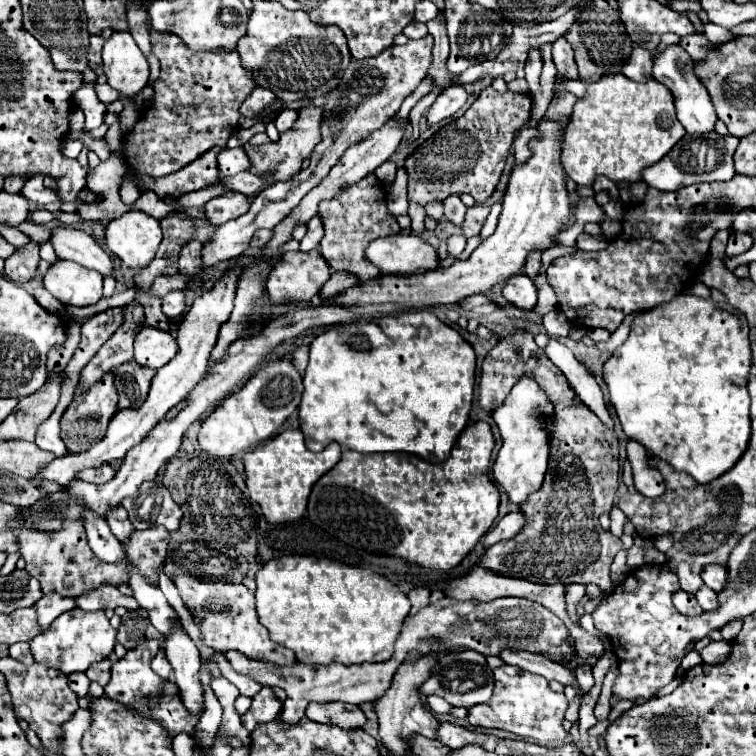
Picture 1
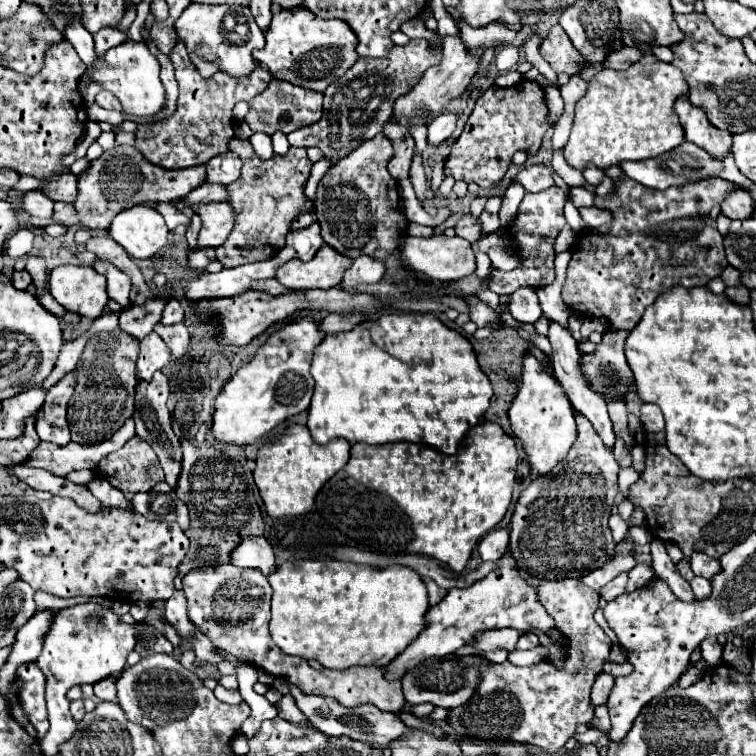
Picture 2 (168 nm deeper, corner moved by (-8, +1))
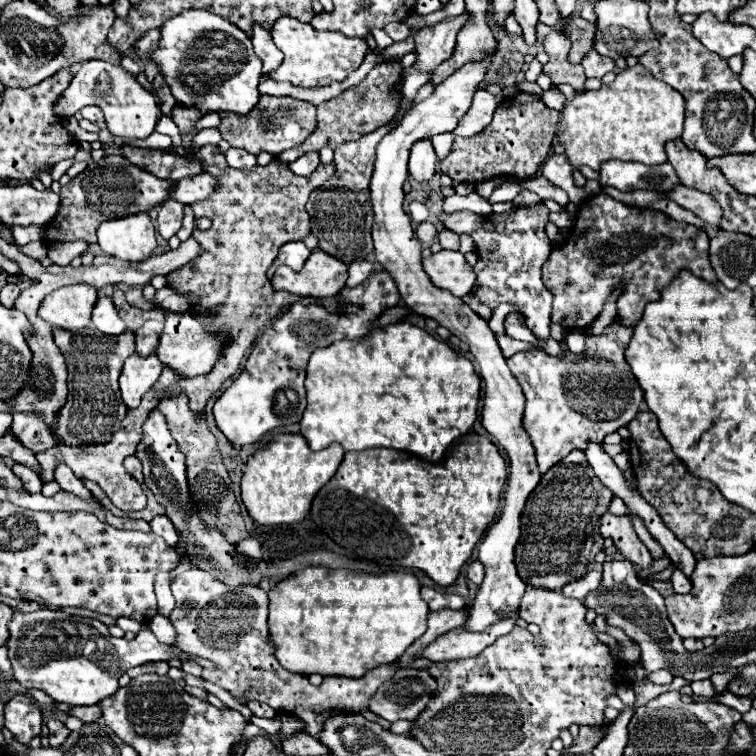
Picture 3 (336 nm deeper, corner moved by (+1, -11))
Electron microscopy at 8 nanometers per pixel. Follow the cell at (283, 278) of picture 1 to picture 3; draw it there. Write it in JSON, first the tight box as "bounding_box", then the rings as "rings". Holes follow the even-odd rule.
{"bounding_box":[271,250,347,296],"rings":[[[313,250],[307,264],[295,272],[287,266],[279,266],[271,278],[275,290],[287,290],[297,296],[335,296],[347,280],[347,266],[327,252]]]}

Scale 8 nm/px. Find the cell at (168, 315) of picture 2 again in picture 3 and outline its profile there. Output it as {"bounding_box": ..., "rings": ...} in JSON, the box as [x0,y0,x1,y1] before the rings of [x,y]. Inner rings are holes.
{"bounding_box":[135,320,163,356],"rings":[[[149,320],[145,322],[137,332],[135,332],[135,352],[139,356],[149,356],[155,348],[157,348],[157,340],[159,340],[159,334],[163,330],[163,322],[157,322],[157,320]]]}

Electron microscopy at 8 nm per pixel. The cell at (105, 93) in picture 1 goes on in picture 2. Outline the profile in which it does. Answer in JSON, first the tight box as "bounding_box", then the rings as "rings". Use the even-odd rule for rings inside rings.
{"bounding_box":[96,92,122,111],"rings":[[[98,92],[96,96],[96,104],[102,106],[102,108],[108,108],[108,110],[118,110],[122,111],[122,106],[118,99],[113,94],[108,94],[108,92]]]}

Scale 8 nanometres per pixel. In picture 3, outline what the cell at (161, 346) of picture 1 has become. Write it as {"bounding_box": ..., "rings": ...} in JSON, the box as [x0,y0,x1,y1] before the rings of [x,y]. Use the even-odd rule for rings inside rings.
{"bounding_box":[119,354,163,408],"rings":[[[137,354],[129,356],[123,364],[123,372],[119,376],[121,386],[121,398],[127,408],[137,408],[141,402],[141,396],[153,388],[153,384],[159,380],[163,370],[163,364],[155,360],[155,356],[141,358]]]}

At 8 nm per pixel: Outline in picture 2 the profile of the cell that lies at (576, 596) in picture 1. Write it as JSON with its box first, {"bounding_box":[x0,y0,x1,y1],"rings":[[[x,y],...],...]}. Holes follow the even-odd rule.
{"bounding_box":[448,580,610,752],"rings":[[[540,580],[540,590],[548,590],[548,614],[556,620],[556,628],[566,636],[568,644],[566,650],[566,664],[562,668],[552,666],[548,660],[542,660],[534,666],[520,668],[510,664],[508,660],[504,664],[492,664],[490,668],[480,668],[482,680],[478,684],[478,690],[470,702],[464,706],[456,706],[448,714],[448,724],[454,730],[454,738],[504,738],[514,740],[522,744],[532,744],[538,748],[544,748],[548,752],[558,752],[564,748],[564,744],[574,736],[576,724],[590,724],[594,710],[590,708],[590,688],[596,680],[596,676],[602,672],[602,664],[608,658],[610,652],[610,638],[604,634],[604,630],[594,622],[592,614],[598,608],[600,594],[588,586],[584,586],[580,580]]]}

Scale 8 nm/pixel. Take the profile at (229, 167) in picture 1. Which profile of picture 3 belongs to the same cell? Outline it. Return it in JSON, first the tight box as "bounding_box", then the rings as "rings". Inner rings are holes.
{"bounding_box":[169,172,217,204],"rings":[[[205,172],[187,180],[177,180],[171,188],[169,200],[177,200],[179,204],[193,204],[197,200],[205,200],[215,190],[215,182],[217,180]]]}

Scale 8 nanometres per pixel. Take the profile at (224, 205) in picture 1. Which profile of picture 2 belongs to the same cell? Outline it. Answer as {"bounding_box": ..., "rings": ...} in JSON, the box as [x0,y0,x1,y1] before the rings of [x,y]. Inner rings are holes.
{"bounding_box":[196,202,236,246],"rings":[[[210,202],[196,206],[202,218],[202,230],[198,236],[198,246],[220,246],[228,238],[228,232],[236,226],[236,214],[228,202]]]}

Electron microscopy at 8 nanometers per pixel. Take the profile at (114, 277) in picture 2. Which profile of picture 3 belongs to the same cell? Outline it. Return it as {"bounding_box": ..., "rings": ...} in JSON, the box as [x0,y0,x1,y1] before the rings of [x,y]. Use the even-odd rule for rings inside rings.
{"bounding_box":[93,298,125,336],"rings":[[[109,298],[97,300],[97,306],[93,308],[93,326],[107,336],[119,336],[119,332],[125,330],[125,324]]]}

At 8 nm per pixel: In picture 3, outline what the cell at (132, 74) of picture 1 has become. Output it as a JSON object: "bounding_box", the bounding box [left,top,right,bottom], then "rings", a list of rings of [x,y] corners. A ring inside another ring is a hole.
{"bounding_box":[55,60,159,140],"rings":[[[89,60],[81,66],[81,70],[71,80],[69,88],[57,100],[55,112],[59,112],[59,118],[65,118],[77,114],[83,106],[99,106],[105,114],[107,130],[113,136],[121,138],[143,140],[155,130],[159,120],[157,98],[151,92],[147,92],[127,70],[123,70],[123,66],[115,66],[103,60]]]}

